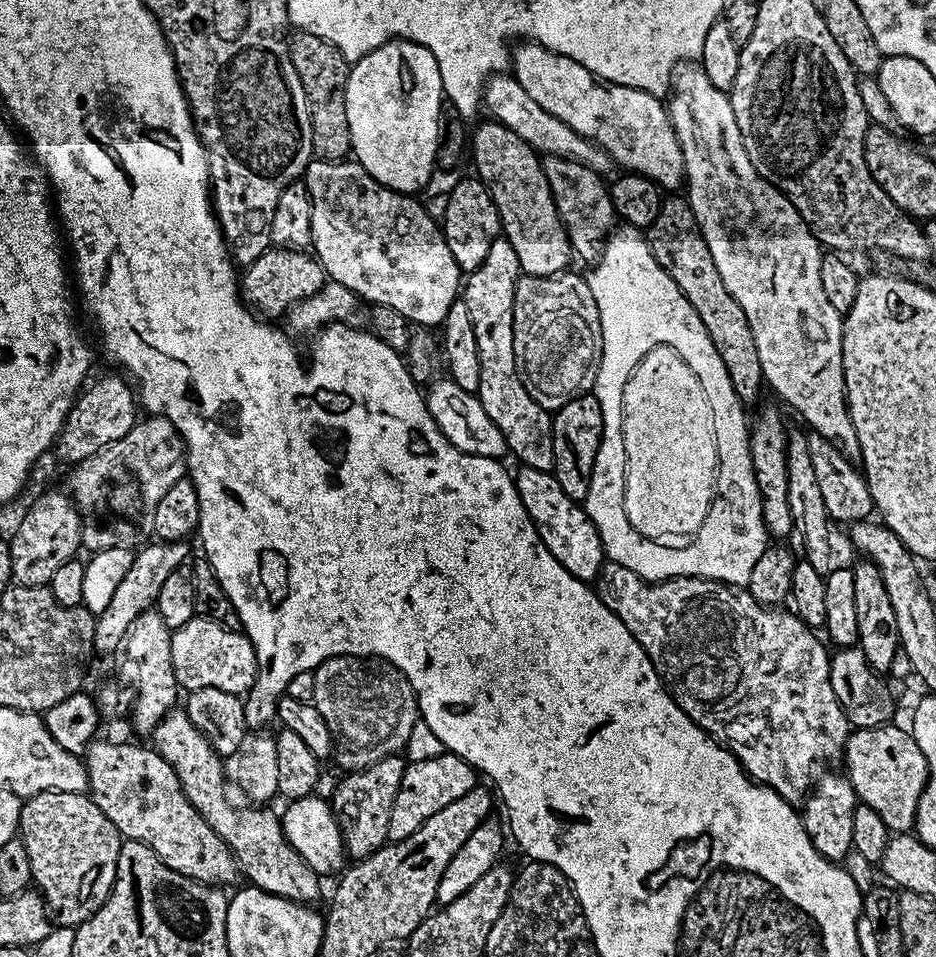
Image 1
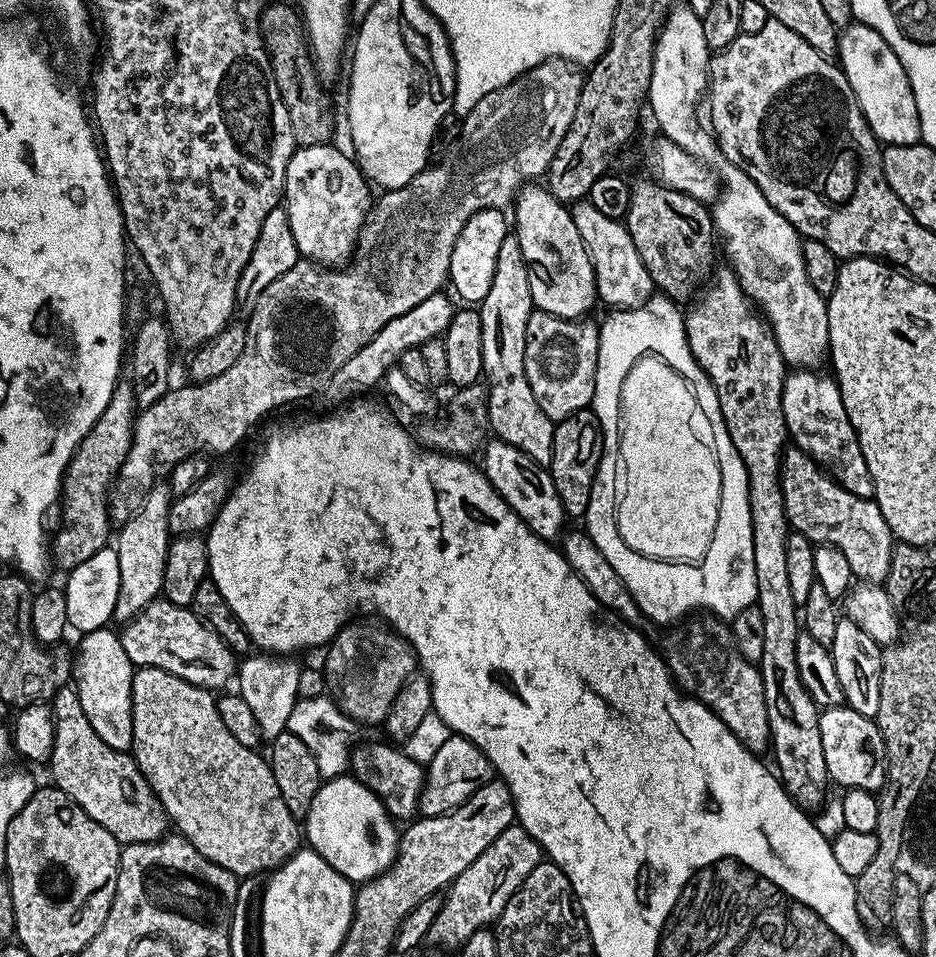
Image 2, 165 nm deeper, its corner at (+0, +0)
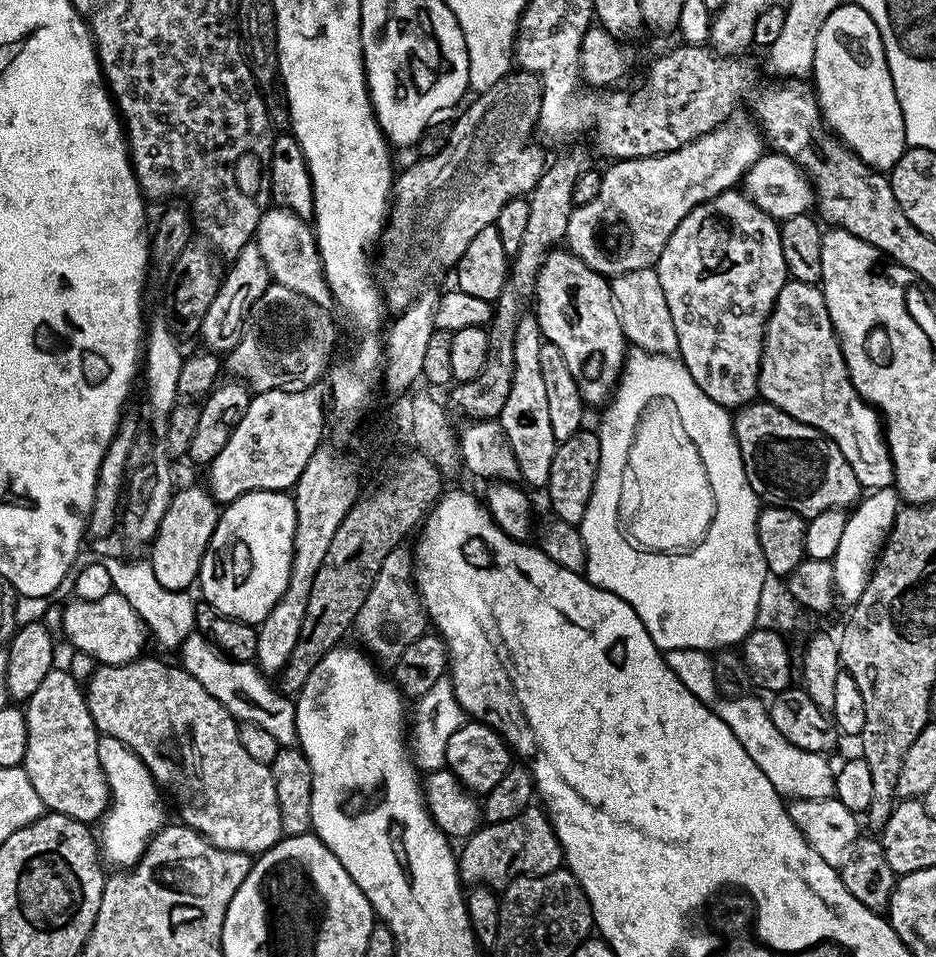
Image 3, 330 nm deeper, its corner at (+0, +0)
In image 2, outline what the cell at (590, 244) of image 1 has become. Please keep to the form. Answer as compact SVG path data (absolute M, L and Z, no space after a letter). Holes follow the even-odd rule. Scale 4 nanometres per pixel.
M586 198L577 200L571 205L574 226L578 226L578 234L582 234L582 242L588 251L588 257L596 279L596 294L604 300L612 310L637 308L651 300L654 285L646 266L640 257L638 246L634 246L634 238L630 238L627 227L614 218L606 218Z

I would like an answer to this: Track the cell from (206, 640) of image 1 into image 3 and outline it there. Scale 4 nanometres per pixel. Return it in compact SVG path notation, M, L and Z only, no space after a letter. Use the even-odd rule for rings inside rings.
M113 591L106 594L106 598L97 600L69 600L60 624L64 627L65 638L73 644L71 647L75 651L85 652L97 665L128 664L145 655L144 643L149 642L150 633L142 618L122 594Z

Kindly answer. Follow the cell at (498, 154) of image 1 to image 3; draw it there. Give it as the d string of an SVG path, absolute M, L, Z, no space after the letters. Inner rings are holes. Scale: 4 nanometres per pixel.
M570 250L560 251L549 252L538 270L534 315L541 337L562 350L562 358L566 358L574 382L578 382L585 405L604 406L620 383L626 355L624 331L618 322L616 303L612 300L612 285L609 277L586 266L586 262Z

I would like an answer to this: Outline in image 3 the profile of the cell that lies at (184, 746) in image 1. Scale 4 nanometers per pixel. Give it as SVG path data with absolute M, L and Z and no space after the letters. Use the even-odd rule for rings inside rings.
M148 659L131 660L128 664L101 664L88 677L86 681L86 699L92 721L96 723L97 732L118 738L118 742L122 742L128 747L144 763L146 771L155 778L161 793L168 795L169 792L172 795L172 800L176 803L177 810L180 811L179 819L188 824L198 834L202 834L214 846L231 852L244 852L250 857L255 857L261 852L270 851L284 836L282 818L278 814L278 794L274 794L274 778L272 777L271 767L262 762L254 762L254 758L250 758L250 754L246 754L242 742L238 742L238 721L236 717L228 713L222 706L222 702L218 702L218 698L214 698L214 694L210 694L205 690L202 682L198 682L198 678L194 678L188 672L185 672L183 667L177 666L175 663L173 663L174 665L163 664L160 660Z

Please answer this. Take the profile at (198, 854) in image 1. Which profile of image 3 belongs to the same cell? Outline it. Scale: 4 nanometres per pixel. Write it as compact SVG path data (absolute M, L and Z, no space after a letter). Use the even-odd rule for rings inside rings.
M54 666L34 694L26 702L24 717L26 718L26 754L23 770L30 778L30 786L38 793L45 809L58 814L66 814L70 818L80 820L86 825L99 821L108 811L110 797L106 774L98 762L98 742L101 733L96 730L96 723L88 709L85 689L81 681L72 675L67 667Z

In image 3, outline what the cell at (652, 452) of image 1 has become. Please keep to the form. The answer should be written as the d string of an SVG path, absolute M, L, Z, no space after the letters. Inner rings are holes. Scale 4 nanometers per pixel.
M652 406L640 417L640 422L636 425L636 433L632 439L632 445L628 447L628 472L630 473L631 483L632 480L636 483L636 496L640 499L640 505L633 510L632 521L629 524L627 521L626 532L639 547L653 552L675 554L693 548L695 544L703 540L714 514L714 494L710 490L710 478L706 474L706 466L702 466L702 458L696 449L696 442L690 438L690 434L686 434L675 408L671 406Z

